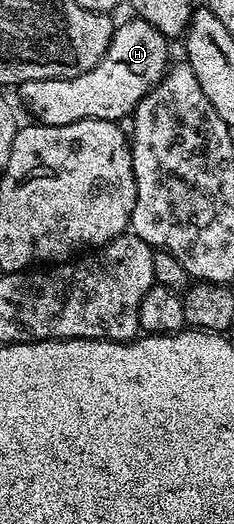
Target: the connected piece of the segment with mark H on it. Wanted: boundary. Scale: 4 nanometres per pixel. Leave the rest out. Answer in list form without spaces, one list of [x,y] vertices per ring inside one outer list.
[[[132,20],[114,28],[109,50],[91,71],[67,79],[35,79],[19,86],[22,103],[40,124],[63,125],[91,119],[120,122],[160,83],[171,65],[170,42],[151,23]]]

